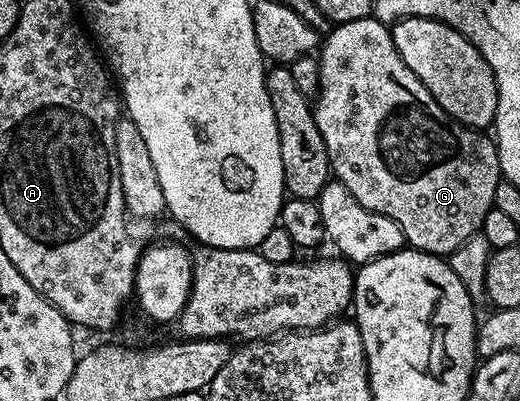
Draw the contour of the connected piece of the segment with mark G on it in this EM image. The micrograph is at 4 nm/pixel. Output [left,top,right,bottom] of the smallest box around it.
[313,18,503,257]

